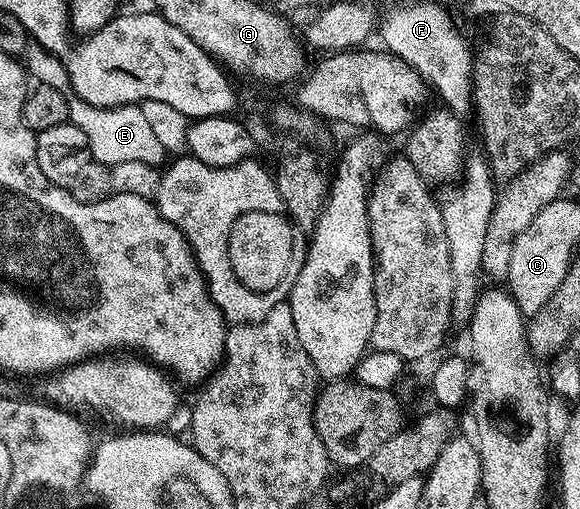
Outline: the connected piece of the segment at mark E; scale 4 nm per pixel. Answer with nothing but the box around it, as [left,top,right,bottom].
[23,43,167,167]

